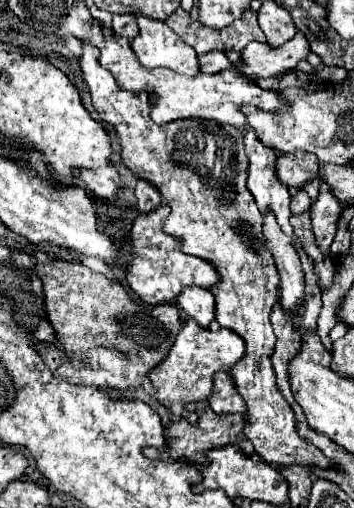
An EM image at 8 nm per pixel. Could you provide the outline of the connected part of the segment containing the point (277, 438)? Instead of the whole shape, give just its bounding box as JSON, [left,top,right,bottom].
[78,42,332,468]

